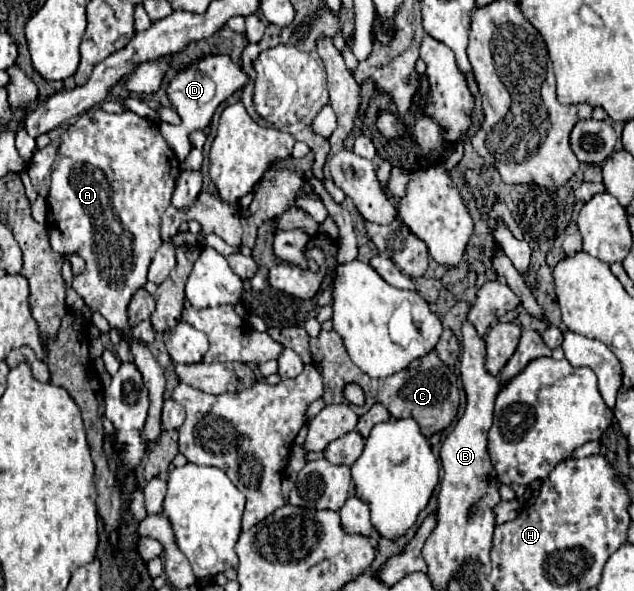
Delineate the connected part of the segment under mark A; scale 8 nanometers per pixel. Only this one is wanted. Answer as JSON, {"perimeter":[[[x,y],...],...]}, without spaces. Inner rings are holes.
{"perimeter":[[[90,108],[60,138],[58,156],[52,166],[52,186],[46,198],[46,204],[48,204],[46,226],[48,226],[52,250],[56,252],[76,250],[76,254],[84,258],[86,270],[74,278],[72,286],[92,310],[98,310],[108,320],[110,328],[118,330],[122,340],[130,346],[134,364],[144,378],[144,386],[150,396],[150,410],[148,410],[148,418],[142,434],[144,434],[144,442],[148,442],[148,450],[156,446],[162,434],[160,414],[162,414],[162,402],[164,402],[162,394],[164,394],[166,378],[154,354],[138,340],[132,340],[126,306],[134,296],[134,292],[146,284],[148,266],[156,250],[162,246],[162,240],[158,234],[160,216],[170,206],[170,198],[178,176],[180,176],[180,162],[176,154],[170,150],[170,146],[166,144],[166,140],[162,138],[156,122],[140,118],[130,110],[122,114],[106,114],[102,108]]]}

